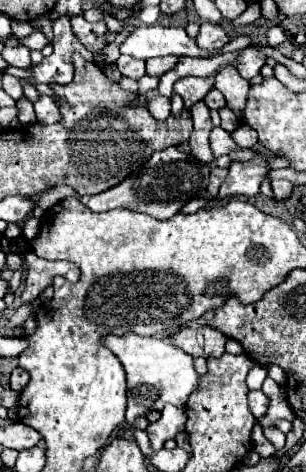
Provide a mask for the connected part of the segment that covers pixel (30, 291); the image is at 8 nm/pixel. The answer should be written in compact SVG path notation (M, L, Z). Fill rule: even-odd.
M29 252L25 254L25 264L27 264L27 280L25 280L25 290L21 294L21 300L25 304L33 302L47 286L51 286L55 276L63 276L69 282L79 280L79 268L73 262L63 262L63 260L51 262Z

